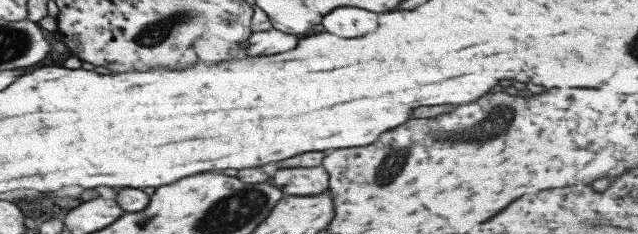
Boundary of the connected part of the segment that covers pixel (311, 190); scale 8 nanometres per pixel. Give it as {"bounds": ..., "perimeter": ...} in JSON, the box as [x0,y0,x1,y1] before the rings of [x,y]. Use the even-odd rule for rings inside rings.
{"bounds":[271,167,329,196],"perimeter":[[[289,167],[278,169],[271,184],[278,187],[284,196],[317,196],[328,189],[329,174],[324,167]]]}

